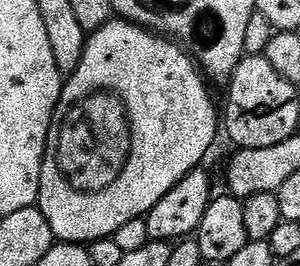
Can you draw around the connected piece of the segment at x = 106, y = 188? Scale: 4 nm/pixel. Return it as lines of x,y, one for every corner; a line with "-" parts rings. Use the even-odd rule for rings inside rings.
112,18
108,24
102,26
96,32
91,33
88,37
88,45
84,47
82,54
82,62
78,62
78,70
71,73
63,81
60,90
60,101
52,115
52,125
48,131
48,145
44,151
44,161
42,162
42,174
40,175
40,198
38,207
40,213
46,218
46,222
50,222
50,230
57,238
57,241
66,244
78,244
81,246
89,246
95,240
106,239
108,237
115,237
116,231
121,228
126,222
134,222
135,220
142,220
147,217
150,210
154,210
154,206
158,206
158,202
162,202
162,198
166,198
166,194
170,194
170,190
174,190
174,186
178,186
178,182
182,182
182,178
186,178
186,174
190,174
194,169
201,167
205,162
204,159
208,156
208,151
212,148
212,143
216,140
216,131
219,133
222,128
222,120
218,115
218,104
212,101
212,92
208,89
209,81
206,79
205,73
202,71
199,64
180,47
174,40
169,40
167,36
161,36
149,29
141,28
139,24
132,24
129,20
122,20
119,18

